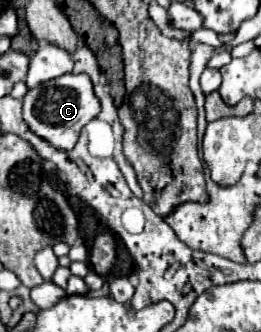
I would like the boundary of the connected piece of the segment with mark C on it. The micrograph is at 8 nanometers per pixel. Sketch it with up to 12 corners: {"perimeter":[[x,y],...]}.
{"perimeter":[[88,74],[24,96],[24,120],[60,150],[100,112]]}

